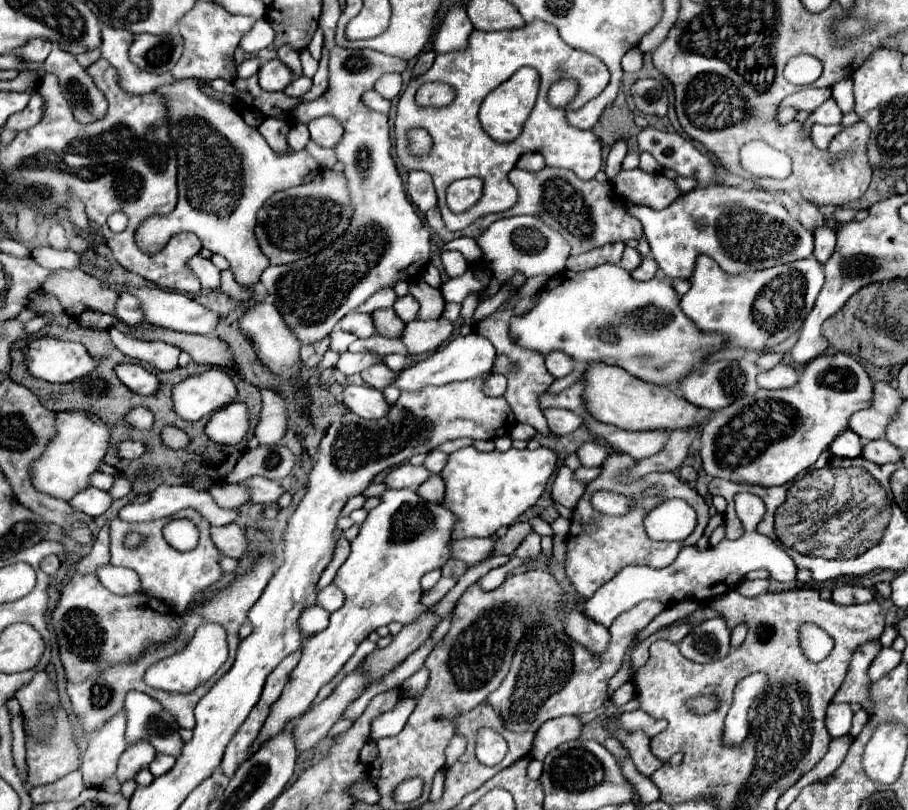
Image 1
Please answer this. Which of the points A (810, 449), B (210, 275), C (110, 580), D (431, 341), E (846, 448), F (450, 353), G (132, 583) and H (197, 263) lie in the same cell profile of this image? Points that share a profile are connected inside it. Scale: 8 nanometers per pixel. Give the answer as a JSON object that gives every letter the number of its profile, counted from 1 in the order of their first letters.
{"A":1,"B":2,"C":3,"D":4,"E":5,"F":6,"G":3,"H":2}

